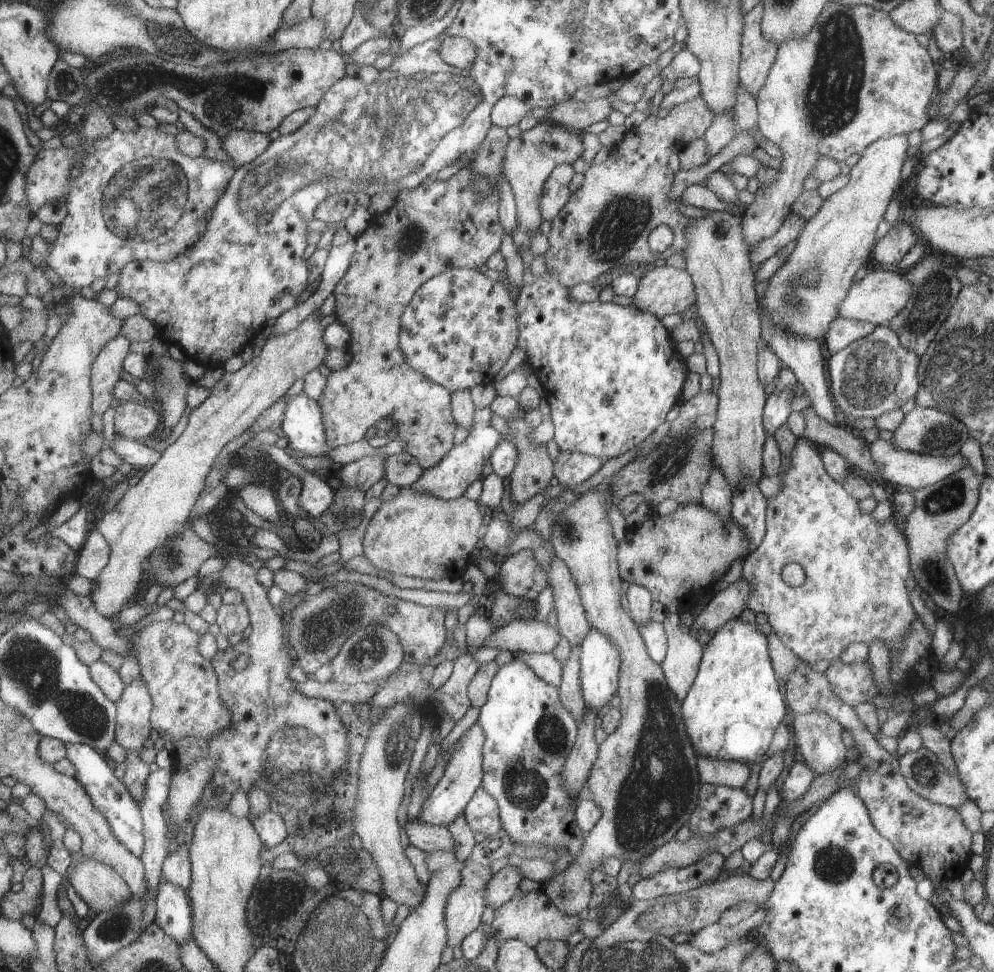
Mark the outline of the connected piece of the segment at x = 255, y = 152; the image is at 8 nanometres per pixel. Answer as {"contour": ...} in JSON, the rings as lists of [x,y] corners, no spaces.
{"contour":[[[246,130],[228,132],[228,136],[222,138],[224,152],[230,156],[231,161],[237,167],[253,163],[266,151],[266,148],[270,147],[271,143],[266,134]]]}

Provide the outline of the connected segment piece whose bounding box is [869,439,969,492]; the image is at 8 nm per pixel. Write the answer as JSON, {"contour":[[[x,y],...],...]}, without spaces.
{"contour":[[[881,439],[869,444],[869,450],[872,460],[876,462],[876,466],[882,472],[882,478],[896,486],[911,488],[912,492],[937,484],[940,480],[954,475],[954,472],[960,470],[962,466],[969,466],[968,460],[961,453],[954,457],[948,456],[948,458],[922,455],[921,453],[910,452],[910,450],[896,448],[891,441],[886,442],[886,440]]]}

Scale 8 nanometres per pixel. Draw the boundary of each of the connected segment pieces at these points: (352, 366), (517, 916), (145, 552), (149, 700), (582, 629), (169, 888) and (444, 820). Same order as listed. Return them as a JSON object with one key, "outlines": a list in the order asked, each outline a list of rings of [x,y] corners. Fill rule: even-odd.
{"outlines":[[[[492,126],[485,142],[467,167],[444,182],[429,177],[418,187],[395,194],[396,202],[392,208],[383,214],[374,215],[363,229],[355,233],[354,254],[350,266],[338,280],[333,293],[336,299],[334,314],[337,321],[350,332],[347,348],[352,360],[343,370],[330,372],[322,396],[317,401],[324,414],[325,434],[331,449],[366,441],[366,436],[370,436],[370,432],[378,428],[378,421],[386,418],[392,418],[396,422],[392,431],[387,434],[389,440],[402,440],[406,444],[406,453],[412,456],[422,469],[437,467],[456,446],[456,418],[453,417],[452,393],[448,388],[434,383],[429,377],[410,368],[400,346],[401,317],[406,306],[412,301],[412,296],[424,282],[451,268],[479,270],[486,265],[486,260],[492,254],[501,250],[505,230],[500,218],[498,182],[508,140],[506,129]],[[478,174],[486,175],[486,180],[490,182],[490,196],[486,198],[478,196],[478,190],[473,184]]],[[[542,890],[534,892],[522,892],[517,894],[495,910],[495,916],[490,924],[492,937],[498,940],[498,944],[504,944],[506,940],[517,939],[524,941],[526,945],[534,948],[543,941],[568,941],[568,936],[579,932],[582,920],[578,917],[563,914],[550,903],[548,896]]],[[[316,310],[298,328],[268,337],[260,355],[250,364],[238,372],[225,372],[210,389],[210,396],[192,410],[188,426],[178,440],[160,454],[158,462],[148,468],[136,486],[128,488],[108,514],[92,522],[91,530],[98,530],[106,538],[111,551],[110,561],[95,580],[90,594],[102,616],[118,617],[122,608],[138,594],[144,580],[142,564],[151,558],[152,550],[185,532],[220,450],[253,427],[298,379],[305,378],[324,363],[329,349],[322,338],[325,329],[319,324],[322,317],[320,310]]],[[[139,678],[130,682],[125,686],[124,695],[121,700],[115,703],[117,705],[117,731],[116,741],[126,750],[140,750],[148,748],[146,740],[151,740],[150,736],[154,736],[153,712],[154,698],[153,694],[149,693],[149,688],[146,682]]],[[[554,557],[545,572],[554,596],[560,635],[570,642],[572,648],[578,648],[592,630],[581,602],[580,592],[568,566],[560,558]]],[[[159,879],[156,894],[155,924],[160,925],[180,946],[195,935],[194,912],[188,893],[168,880]]],[[[476,723],[460,738],[460,744],[453,750],[450,760],[447,760],[447,767],[444,770],[440,782],[436,784],[430,794],[424,799],[418,818],[426,824],[434,826],[448,826],[464,814],[466,806],[476,795],[478,788],[481,788],[484,779],[484,747],[485,730]]]]}

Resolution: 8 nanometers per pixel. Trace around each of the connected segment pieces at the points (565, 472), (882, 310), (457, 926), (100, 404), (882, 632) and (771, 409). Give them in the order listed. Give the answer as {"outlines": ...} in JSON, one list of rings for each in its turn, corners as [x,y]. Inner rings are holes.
{"outlines":[[[[560,452],[554,462],[560,487],[574,488],[596,474],[604,463],[601,459],[580,452]]],[[[871,268],[859,284],[854,284],[849,289],[849,296],[842,300],[839,317],[888,327],[890,320],[893,320],[894,316],[897,316],[909,303],[912,291],[913,288],[904,274]]],[[[467,860],[461,886],[450,895],[445,910],[450,948],[460,946],[462,940],[483,925],[482,915],[487,907],[484,900],[486,884],[492,878],[492,868]]],[[[118,334],[102,348],[101,355],[94,360],[91,371],[93,412],[102,417],[111,408],[115,396],[112,394],[116,382],[125,379],[123,361],[130,351],[126,336]]],[[[805,437],[798,438],[790,458],[792,460],[790,460],[788,470],[780,475],[782,492],[776,494],[774,498],[770,498],[769,500],[769,528],[766,528],[765,540],[762,540],[762,544],[743,560],[744,566],[740,578],[744,578],[752,586],[752,596],[746,600],[746,608],[755,613],[760,612],[766,614],[773,633],[780,637],[784,644],[797,654],[800,660],[804,660],[804,662],[808,662],[810,665],[820,660],[828,660],[830,664],[837,663],[850,644],[862,642],[866,646],[870,646],[870,644],[874,644],[874,642],[880,640],[888,648],[890,656],[894,652],[900,652],[905,647],[906,640],[909,639],[910,631],[913,630],[913,624],[917,622],[916,612],[914,612],[914,608],[910,604],[908,588],[906,588],[906,578],[911,578],[913,575],[910,574],[909,546],[905,533],[903,532],[904,522],[902,518],[895,513],[888,520],[884,520],[884,522],[876,522],[872,518],[872,513],[866,514],[862,512],[858,501],[850,496],[850,492],[846,492],[845,486],[838,483],[838,480],[834,480],[834,476],[830,476],[830,468],[826,468],[826,460],[822,460],[822,452],[818,452],[818,444],[814,444],[812,440],[806,440]],[[791,563],[800,564],[806,574],[804,583],[796,588],[788,586],[781,578],[782,568],[786,564]]],[[[783,367],[778,372],[776,388],[774,392],[770,394],[770,399],[765,407],[765,426],[766,432],[770,436],[774,435],[774,432],[787,422],[791,415],[791,403],[792,398],[795,396],[795,388],[798,384],[798,380],[794,375],[794,372],[790,368]]]]}

